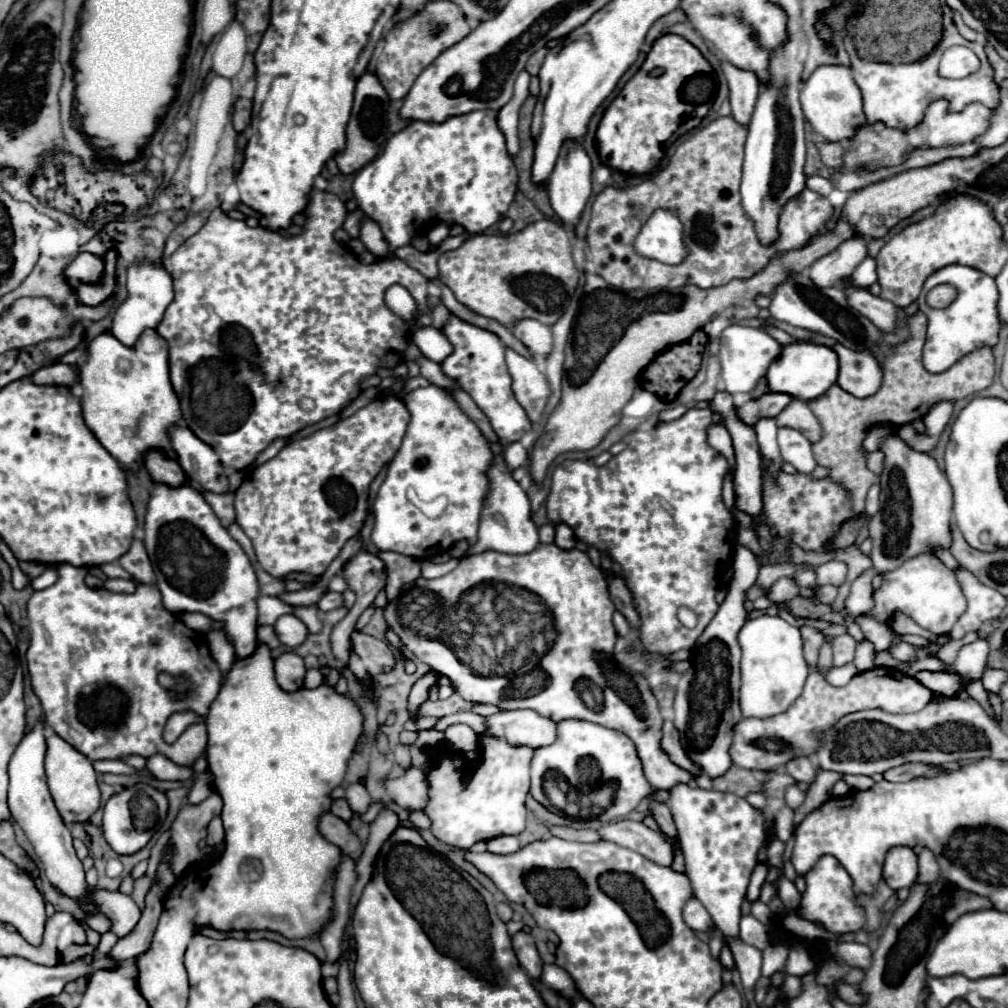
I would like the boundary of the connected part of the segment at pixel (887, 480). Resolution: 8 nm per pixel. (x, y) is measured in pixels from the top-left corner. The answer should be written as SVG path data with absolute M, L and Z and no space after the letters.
M901 437L885 439L885 467L881 475L881 509L869 519L869 537L873 539L871 561L877 573L887 573L903 561L951 547L951 509L953 493L937 461L927 453L911 449Z

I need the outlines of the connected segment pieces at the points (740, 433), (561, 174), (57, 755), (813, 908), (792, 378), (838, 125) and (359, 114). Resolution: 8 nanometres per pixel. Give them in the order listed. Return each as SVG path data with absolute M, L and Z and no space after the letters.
M717 391L713 395L713 399L709 401L709 407L713 413L719 413L731 439L733 439L733 449L735 449L735 497L737 497L737 509L749 513L751 517L759 515L761 509L763 509L763 497L761 497L761 477L763 477L763 471L761 471L761 457L759 457L759 449L757 449L757 441L755 441L755 431L745 425L739 417L737 417L737 411L735 411L735 403L733 403L733 397L727 393L727 391Z
M567 139L563 143L563 147L561 147L559 159L557 159L555 169L553 169L551 177L549 177L549 199L551 199L551 205L553 205L555 213L559 215L559 219L567 227L573 227L573 225L577 225L589 195L591 195L591 159L583 151L583 143L581 141Z
M47 729L47 757L45 757L45 771L47 783L53 795L53 801L63 817L65 823L85 823L89 817L99 809L99 787L97 787L97 773L93 769L91 759L83 753L75 751L67 741Z
M825 855L819 859L819 863L805 875L807 891L801 897L801 907L797 913L805 917L807 921L825 927L829 933L849 933L849 931L861 931L865 925L865 913L861 907L855 905L855 893L853 883L847 871L839 865L839 861L831 855Z
M793 341L781 349L779 359L775 359L775 363L771 363L767 371L769 391L789 393L803 401L811 401L821 397L837 381L837 371L839 371L839 361L831 347L817 345L813 341Z
M821 65L805 81L801 89L801 107L811 123L813 131L825 137L825 141L843 141L849 139L861 125L867 123L863 115L863 101L857 83L851 77L849 67L845 65Z
M365 71L355 87L355 101L351 109L351 117L347 123L347 145L341 153L335 155L335 161L341 169L341 173L349 175L373 161L379 153L379 147L385 145L387 141L387 105L389 105L389 95L385 93L383 85L379 83L377 75L373 71Z

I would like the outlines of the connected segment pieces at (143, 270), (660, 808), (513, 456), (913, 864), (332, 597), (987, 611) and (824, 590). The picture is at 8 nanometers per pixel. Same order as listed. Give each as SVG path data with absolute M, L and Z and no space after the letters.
M141 261L141 263L131 263L127 267L127 299L117 307L111 323L111 333L125 345L135 345L139 335L145 329L155 329L159 321L163 319L165 309L173 301L173 285L171 285L171 275L165 269L163 263L153 263L153 261Z
M653 799L649 803L649 811L651 811L653 819L657 821L657 825L659 825L659 829L661 829L663 835L677 837L677 829L675 829L675 823L673 823L673 817L671 817L671 811L669 811L667 803L661 803L661 801Z
M515 441L515 443L511 443L511 445L507 445L507 447L505 447L505 451L503 451L503 457L505 457L505 463L507 463L507 467L513 471L513 469L517 469L517 467L525 465L529 455L527 455L527 451L523 449L523 445L521 445L519 441Z
M891 847L885 857L883 879L891 889L911 887L917 881L917 855L911 847Z
M327 591L327 593L323 593L323 597L319 599L317 607L319 607L319 609L323 609L323 611L331 611L331 609L343 607L341 593L333 593L333 591Z
M959 569L957 579L959 579L963 593L967 597L967 611L959 617L957 625L961 625L961 623L983 623L983 621L993 619L993 613L1003 611L1007 597L999 595L999 591L979 583L967 569Z
M823 585L823 587L817 591L817 599L819 599L821 603L825 603L825 605L833 605L833 601L835 601L835 597L837 597L837 591L839 591L839 587L835 587L835 585Z

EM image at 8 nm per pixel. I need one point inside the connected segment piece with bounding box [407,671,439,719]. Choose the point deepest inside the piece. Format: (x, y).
(420, 692)

